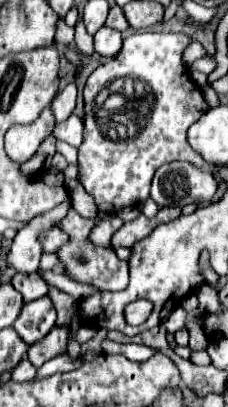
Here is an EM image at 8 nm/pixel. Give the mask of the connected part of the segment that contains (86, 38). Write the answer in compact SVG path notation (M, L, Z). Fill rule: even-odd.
M78 21L76 25L76 35L74 35L74 45L82 55L92 55L94 47L92 47L92 35L88 35L88 31L84 29L82 21Z

